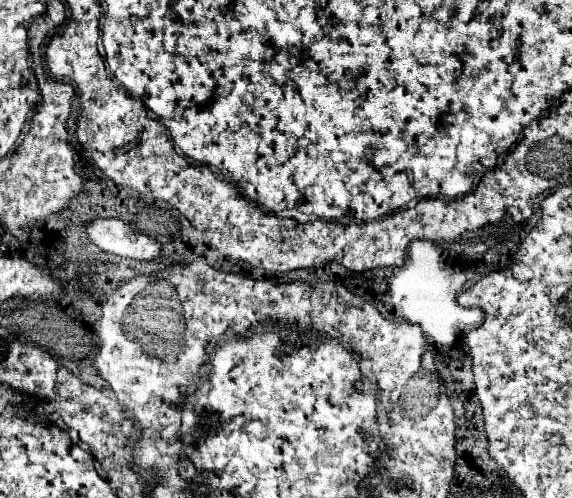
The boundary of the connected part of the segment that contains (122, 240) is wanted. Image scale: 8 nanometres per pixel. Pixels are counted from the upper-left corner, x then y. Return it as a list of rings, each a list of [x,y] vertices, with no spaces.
[[[94,219],[84,225],[84,235],[102,251],[120,257],[142,261],[160,255],[160,245],[152,237],[134,231],[120,219]]]

